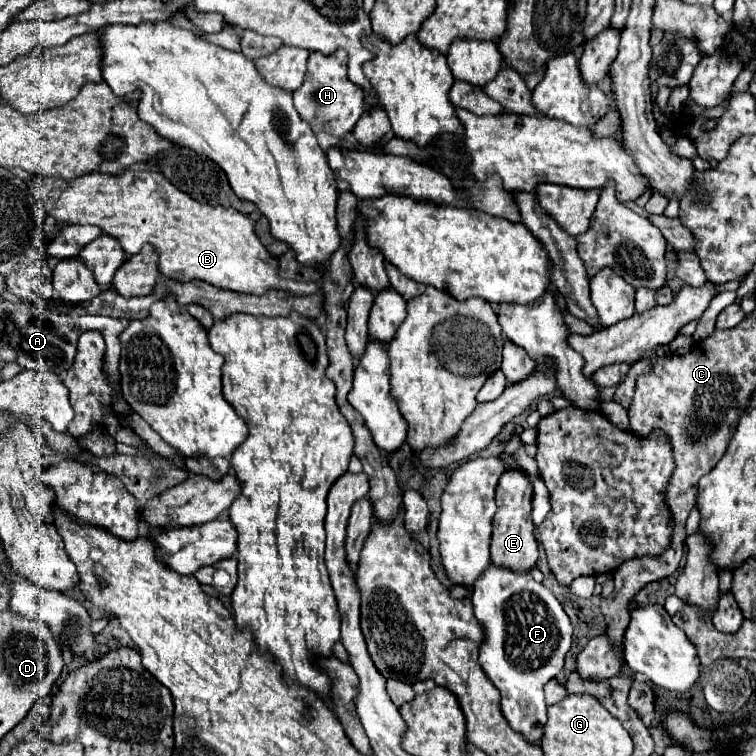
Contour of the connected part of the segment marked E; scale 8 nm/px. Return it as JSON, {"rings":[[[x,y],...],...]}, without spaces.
{"rings":[[[502,454],[500,458],[508,464],[508,470],[504,470],[504,474],[500,476],[500,482],[496,486],[498,512],[494,514],[494,520],[492,520],[494,532],[492,532],[490,556],[492,556],[492,564],[496,564],[496,566],[510,566],[514,570],[528,572],[536,564],[536,560],[538,560],[538,542],[534,538],[534,524],[532,524],[532,482],[530,482],[528,474],[524,470],[520,470],[520,464],[514,460],[514,456]]]}

